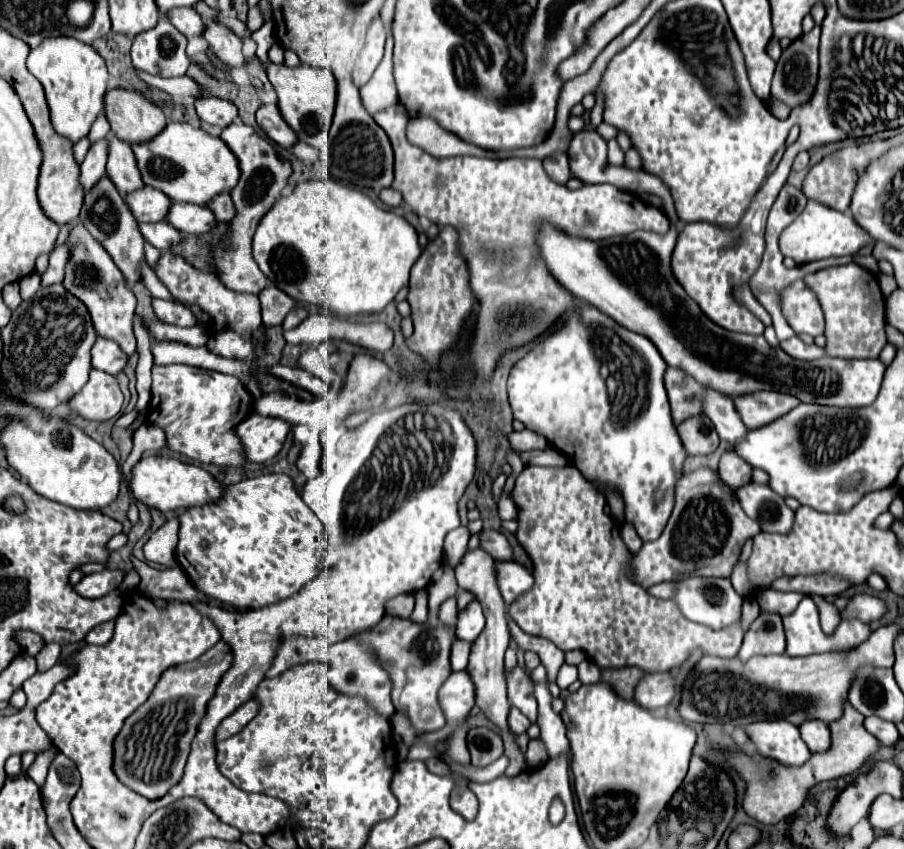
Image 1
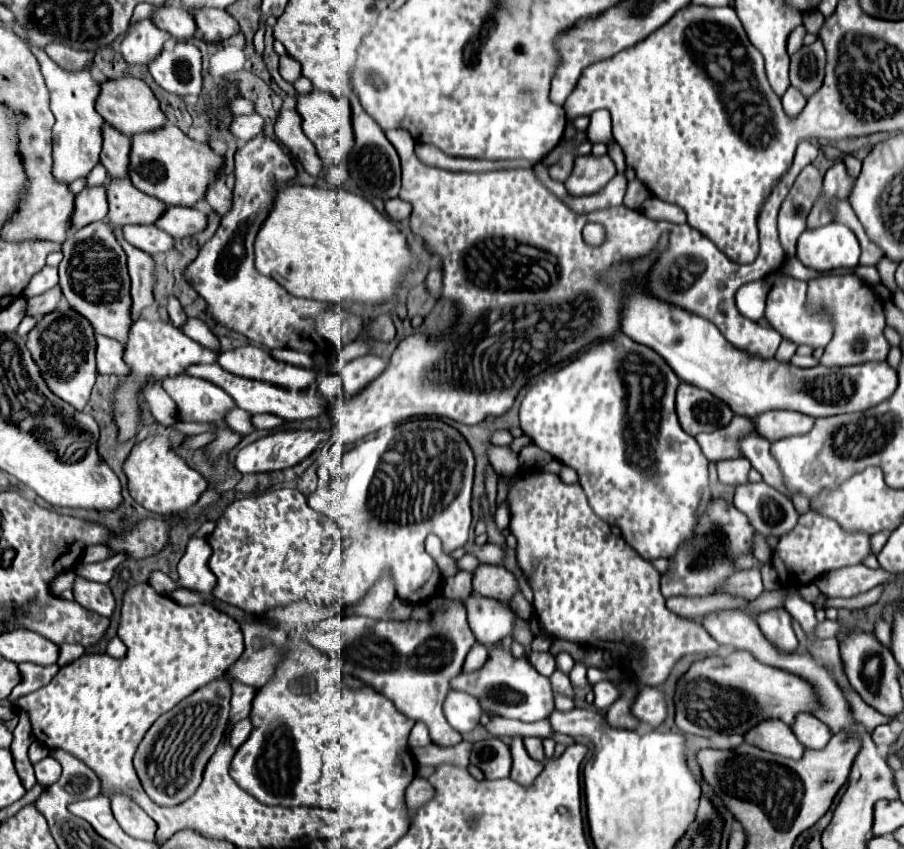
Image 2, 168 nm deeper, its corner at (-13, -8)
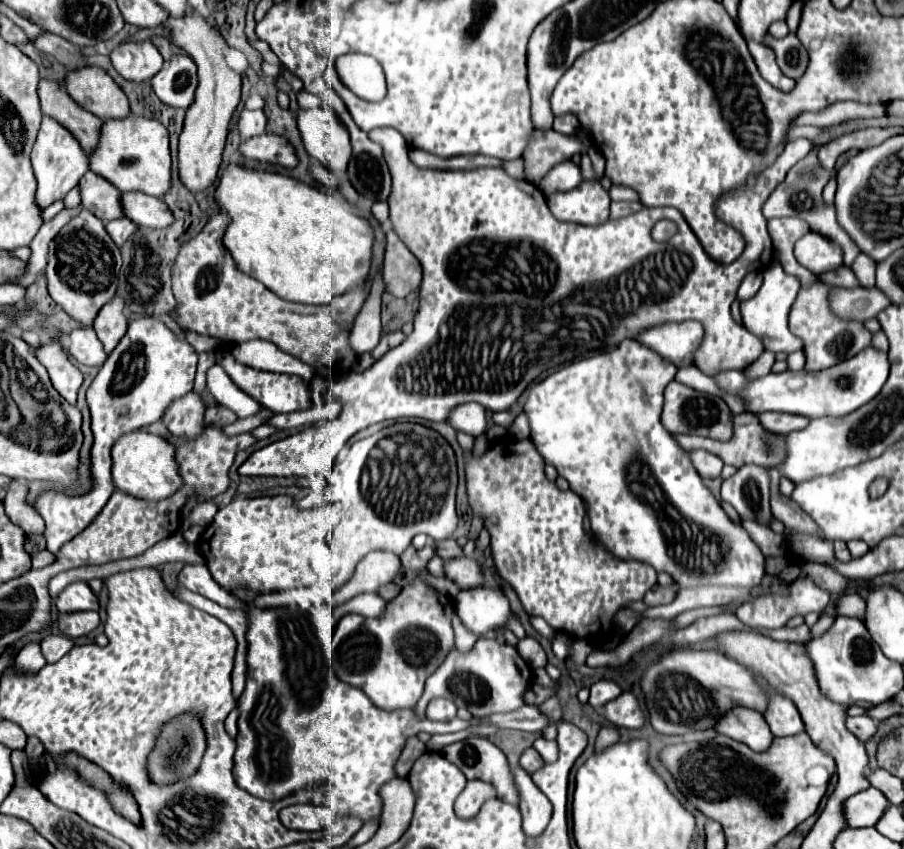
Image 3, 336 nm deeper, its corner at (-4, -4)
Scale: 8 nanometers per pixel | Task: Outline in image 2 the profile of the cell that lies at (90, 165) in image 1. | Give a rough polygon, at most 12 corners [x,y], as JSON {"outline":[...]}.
{"outline":[[103,185],[75,197],[71,229],[107,217]]}

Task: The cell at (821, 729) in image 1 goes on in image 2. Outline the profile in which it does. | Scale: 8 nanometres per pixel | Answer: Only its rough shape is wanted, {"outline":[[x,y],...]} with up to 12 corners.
{"outline":[[799,713],[791,731],[809,749],[831,739],[827,725],[811,713]]}

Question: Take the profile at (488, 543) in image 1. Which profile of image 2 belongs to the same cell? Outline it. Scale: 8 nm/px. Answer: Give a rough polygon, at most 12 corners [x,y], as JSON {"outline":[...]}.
{"outline":[[465,545],[479,563],[499,565],[503,549],[497,545]]}

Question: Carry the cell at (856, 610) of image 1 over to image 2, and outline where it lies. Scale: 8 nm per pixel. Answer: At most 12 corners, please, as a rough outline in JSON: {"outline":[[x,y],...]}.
{"outline":[[823,621],[815,629],[819,639],[835,637],[839,631],[837,621]]}

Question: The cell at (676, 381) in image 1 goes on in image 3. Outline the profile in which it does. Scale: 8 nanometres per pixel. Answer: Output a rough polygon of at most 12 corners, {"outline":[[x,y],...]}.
{"outline":[[678,381],[664,391],[662,425],[726,441],[732,413],[722,397]]}

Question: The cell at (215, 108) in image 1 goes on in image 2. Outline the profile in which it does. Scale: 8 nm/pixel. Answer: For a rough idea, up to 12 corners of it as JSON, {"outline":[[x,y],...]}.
{"outline":[[235,117],[231,133],[243,145],[263,133],[263,117]]}

